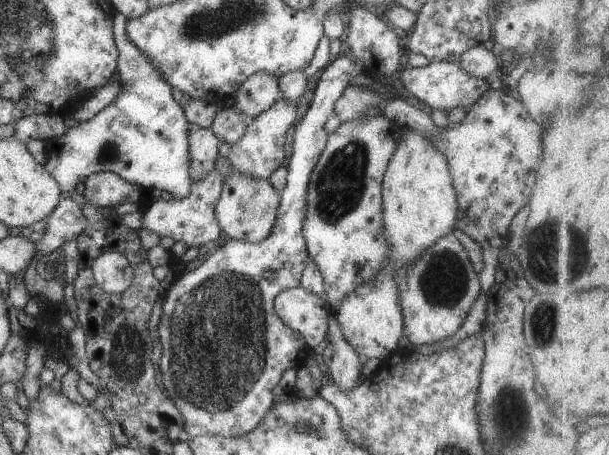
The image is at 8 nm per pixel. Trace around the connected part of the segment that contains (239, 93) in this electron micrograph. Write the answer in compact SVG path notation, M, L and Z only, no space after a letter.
M260 71L251 74L237 88L233 106L237 106L246 116L253 119L269 109L279 97L281 95L278 78Z

